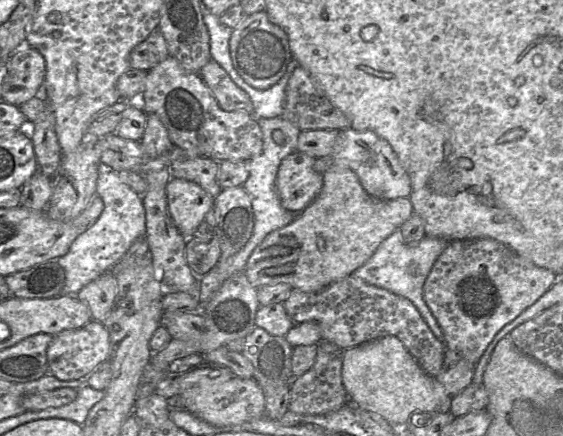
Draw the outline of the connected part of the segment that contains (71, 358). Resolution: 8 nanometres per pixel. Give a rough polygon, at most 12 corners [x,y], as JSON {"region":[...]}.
{"region":[[103,322],[54,336],[48,373],[88,379],[110,359]]}

